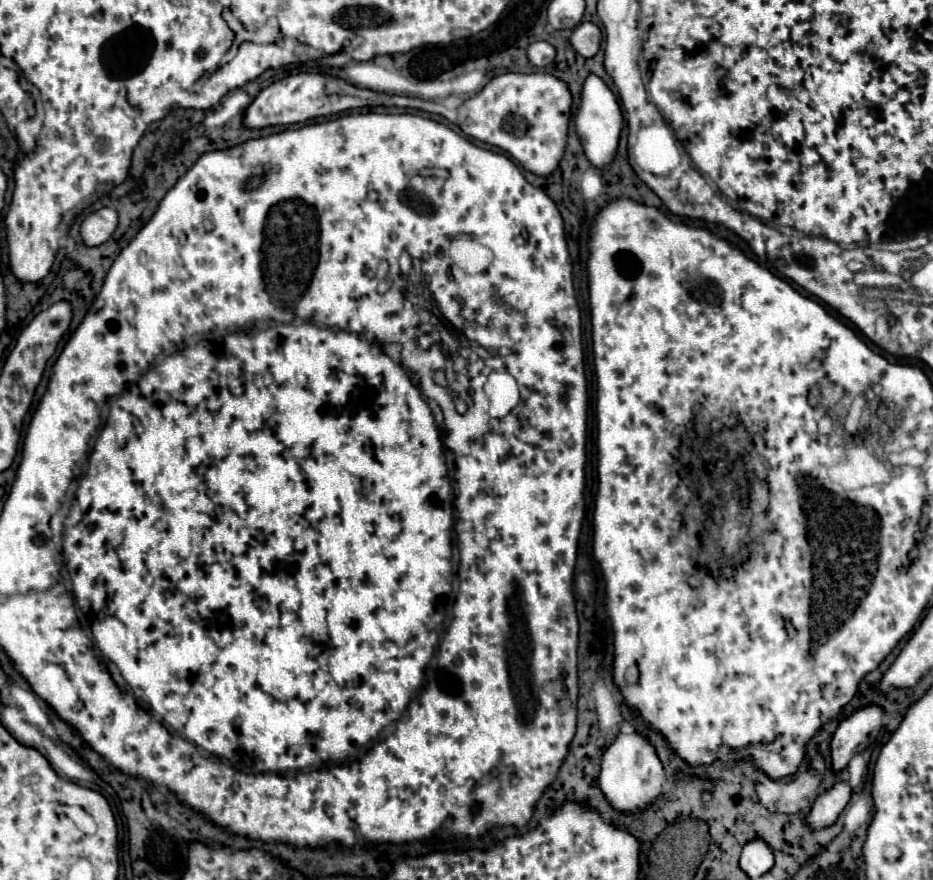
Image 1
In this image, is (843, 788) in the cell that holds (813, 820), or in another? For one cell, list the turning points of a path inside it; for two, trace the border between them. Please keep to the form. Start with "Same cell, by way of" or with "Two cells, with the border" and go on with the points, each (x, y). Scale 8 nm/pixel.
Same cell, by way of (833, 807)

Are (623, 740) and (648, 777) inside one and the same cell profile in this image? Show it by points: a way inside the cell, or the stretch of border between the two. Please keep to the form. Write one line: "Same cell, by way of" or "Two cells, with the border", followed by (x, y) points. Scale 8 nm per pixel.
Same cell, by way of (636, 771)

